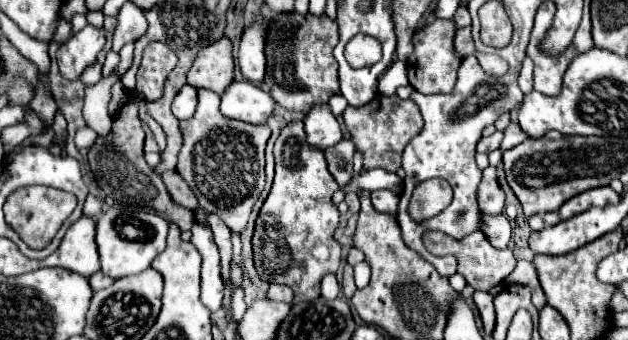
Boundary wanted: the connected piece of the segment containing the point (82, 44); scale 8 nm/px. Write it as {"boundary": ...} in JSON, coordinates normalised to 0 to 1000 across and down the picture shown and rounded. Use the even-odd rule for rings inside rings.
{"boundary":[[[139,74],[94,138],[91,150],[94,215],[107,238],[123,238],[132,221],[132,209],[154,179],[154,156],[164,144],[164,132],[167,91]]]}

